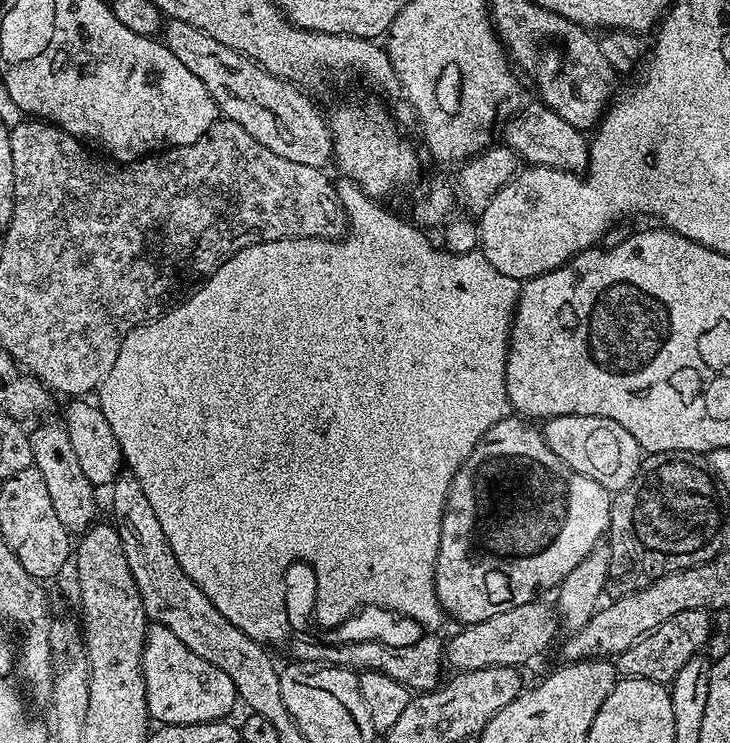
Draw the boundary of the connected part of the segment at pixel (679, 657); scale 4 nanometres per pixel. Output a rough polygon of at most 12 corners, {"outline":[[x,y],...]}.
{"outline":[[674,614],[615,657],[617,673],[668,686],[712,632]]}

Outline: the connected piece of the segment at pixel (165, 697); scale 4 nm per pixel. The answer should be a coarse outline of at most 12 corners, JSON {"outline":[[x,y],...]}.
{"outline":[[149,627],[148,715],[160,726],[231,717],[236,687],[218,666]]}

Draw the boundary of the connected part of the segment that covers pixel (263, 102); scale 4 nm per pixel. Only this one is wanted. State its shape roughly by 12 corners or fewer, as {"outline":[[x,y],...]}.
{"outline":[[168,20],[162,43],[217,113],[302,166],[333,163],[332,130],[291,80]]}

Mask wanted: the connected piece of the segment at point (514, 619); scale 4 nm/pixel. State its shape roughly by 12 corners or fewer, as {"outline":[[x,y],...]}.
{"outline":[[514,606],[447,641],[456,672],[524,666],[556,636],[558,613]]}

